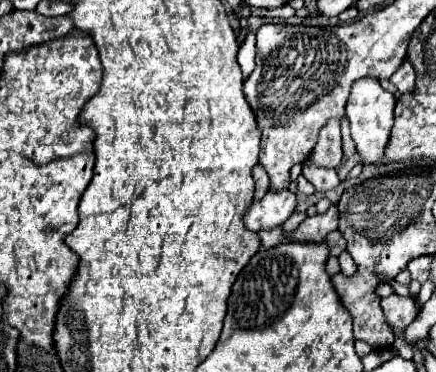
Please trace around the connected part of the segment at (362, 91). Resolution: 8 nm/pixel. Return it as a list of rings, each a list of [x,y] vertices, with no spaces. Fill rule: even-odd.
[[[362,77],[354,81],[348,103],[346,103],[346,115],[350,119],[350,131],[356,143],[356,151],[364,163],[374,163],[384,155],[384,149],[390,139],[390,129],[394,123],[394,105],[396,105],[394,95],[382,89],[378,79]]]

